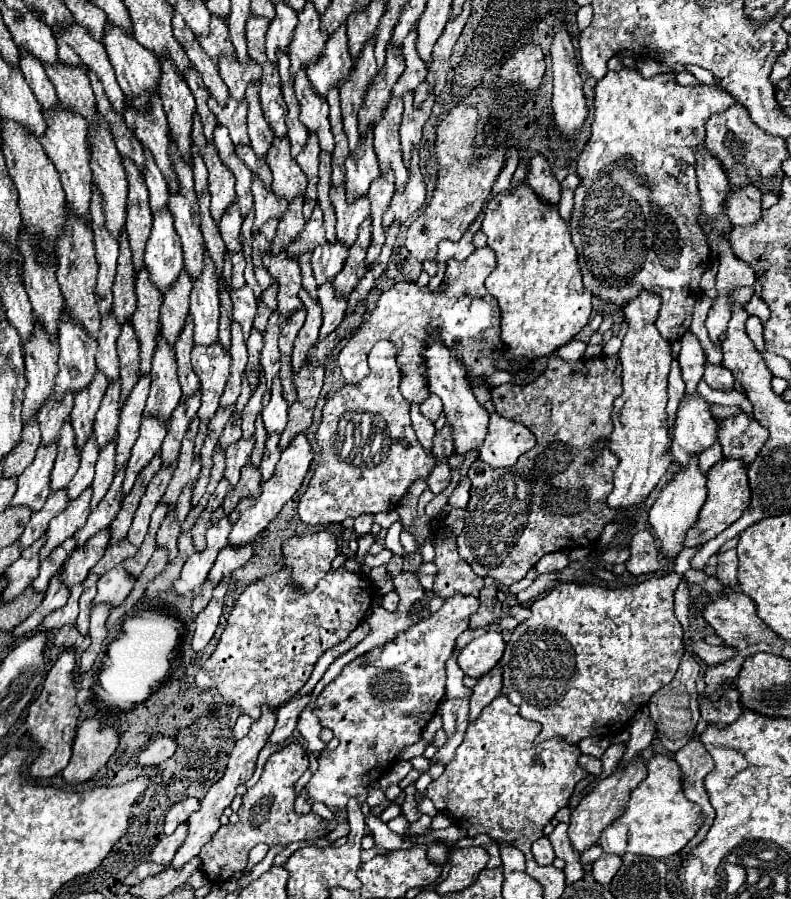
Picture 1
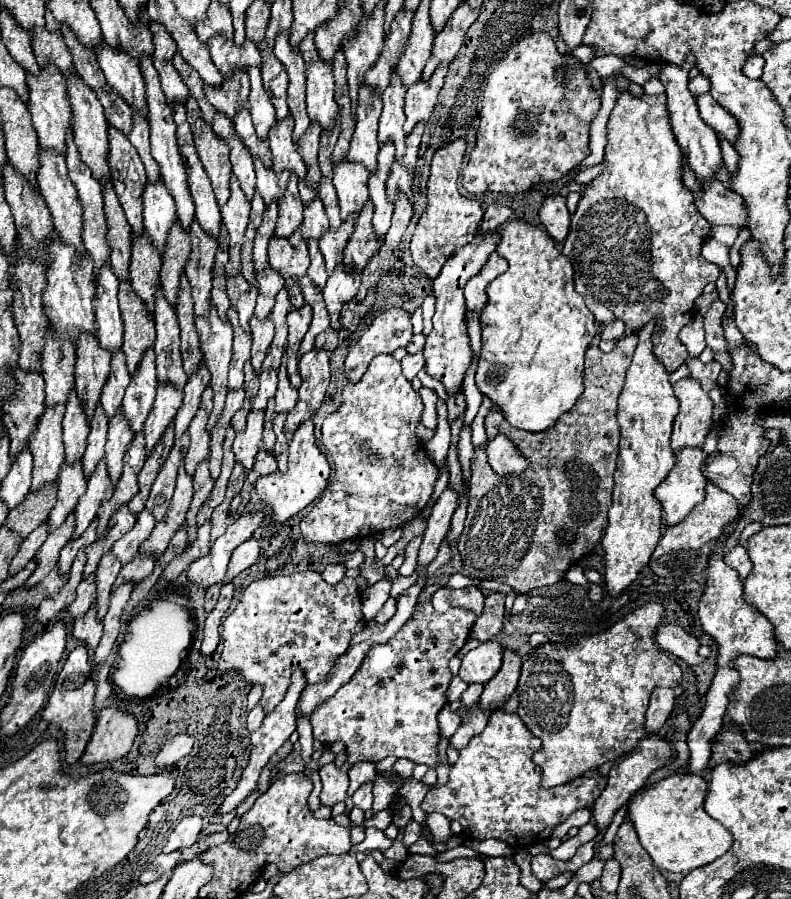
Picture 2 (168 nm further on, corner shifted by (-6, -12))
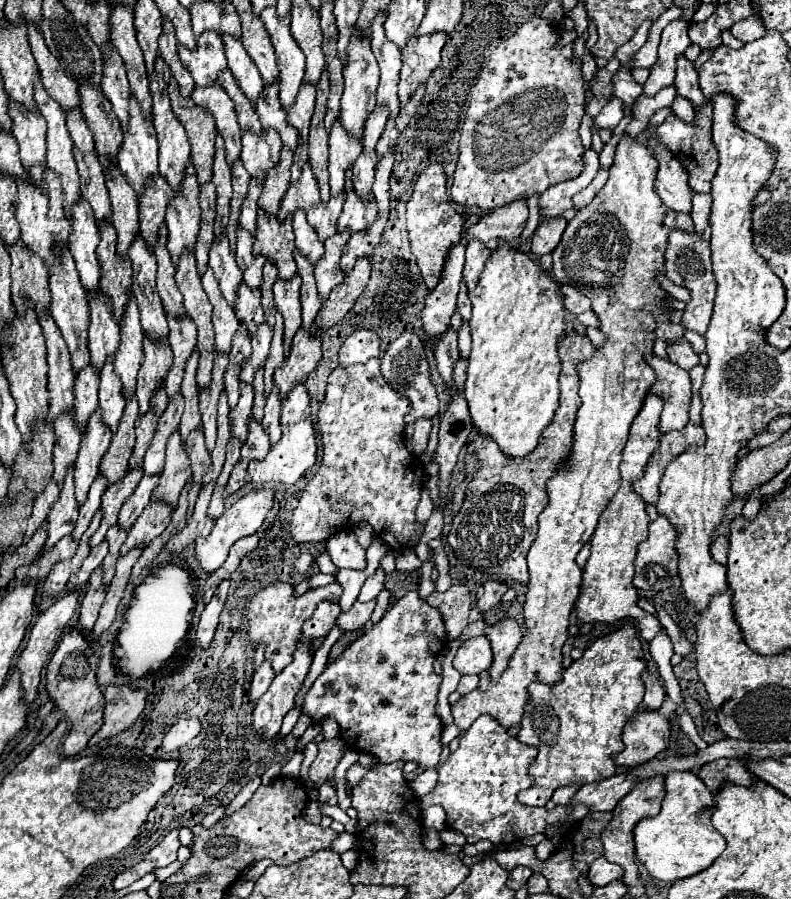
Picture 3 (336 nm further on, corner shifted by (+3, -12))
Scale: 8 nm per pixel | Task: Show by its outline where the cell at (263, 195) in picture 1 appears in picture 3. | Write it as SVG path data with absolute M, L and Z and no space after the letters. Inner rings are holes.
M243 132L241 162L251 176L271 170L279 162L281 140L275 132L265 132L261 138L253 132Z

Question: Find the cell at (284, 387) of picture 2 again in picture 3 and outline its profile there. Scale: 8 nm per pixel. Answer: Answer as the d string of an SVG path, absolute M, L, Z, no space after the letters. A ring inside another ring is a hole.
M275 314L275 332L273 332L273 340L271 340L271 352L265 364L265 394L271 392L273 388L273 372L277 368L281 368L285 362L285 354L283 354L283 318L279 314Z

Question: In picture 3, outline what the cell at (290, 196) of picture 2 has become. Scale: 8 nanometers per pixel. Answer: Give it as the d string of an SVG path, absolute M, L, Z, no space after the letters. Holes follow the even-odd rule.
M283 148L281 162L275 168L271 168L271 172L267 172L267 176L265 176L265 188L263 188L263 194L259 200L259 208L261 210L267 208L267 212L271 216L277 216L281 200L289 188L291 162L293 162L293 152L289 148Z

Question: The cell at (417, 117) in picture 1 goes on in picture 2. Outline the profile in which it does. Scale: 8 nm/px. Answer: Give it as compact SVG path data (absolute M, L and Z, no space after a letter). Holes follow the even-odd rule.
M440 64L440 68L436 68L430 76L430 80L418 80L416 84L412 84L412 88L408 88L406 92L406 124L404 124L404 132L408 134L420 120L428 122L434 104L436 104L436 96L444 84L444 76L446 76L446 64Z

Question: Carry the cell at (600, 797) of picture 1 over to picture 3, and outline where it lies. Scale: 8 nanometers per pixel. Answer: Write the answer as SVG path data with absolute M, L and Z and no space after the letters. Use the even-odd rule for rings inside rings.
M639 708L635 718L627 724L623 732L623 752L613 754L613 762L617 766L639 766L647 760L653 760L659 752L665 752L669 746L671 726L669 720L659 712L647 712Z

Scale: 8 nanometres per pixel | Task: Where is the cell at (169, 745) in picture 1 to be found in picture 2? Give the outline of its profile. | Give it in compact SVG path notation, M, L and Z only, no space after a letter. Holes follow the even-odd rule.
M186 732L174 736L174 738L168 740L168 742L164 744L164 748L158 752L156 764L158 764L158 766L172 766L172 764L176 764L180 758L184 758L184 756L190 754L192 744L194 744L194 738L192 738L190 734L186 734Z

